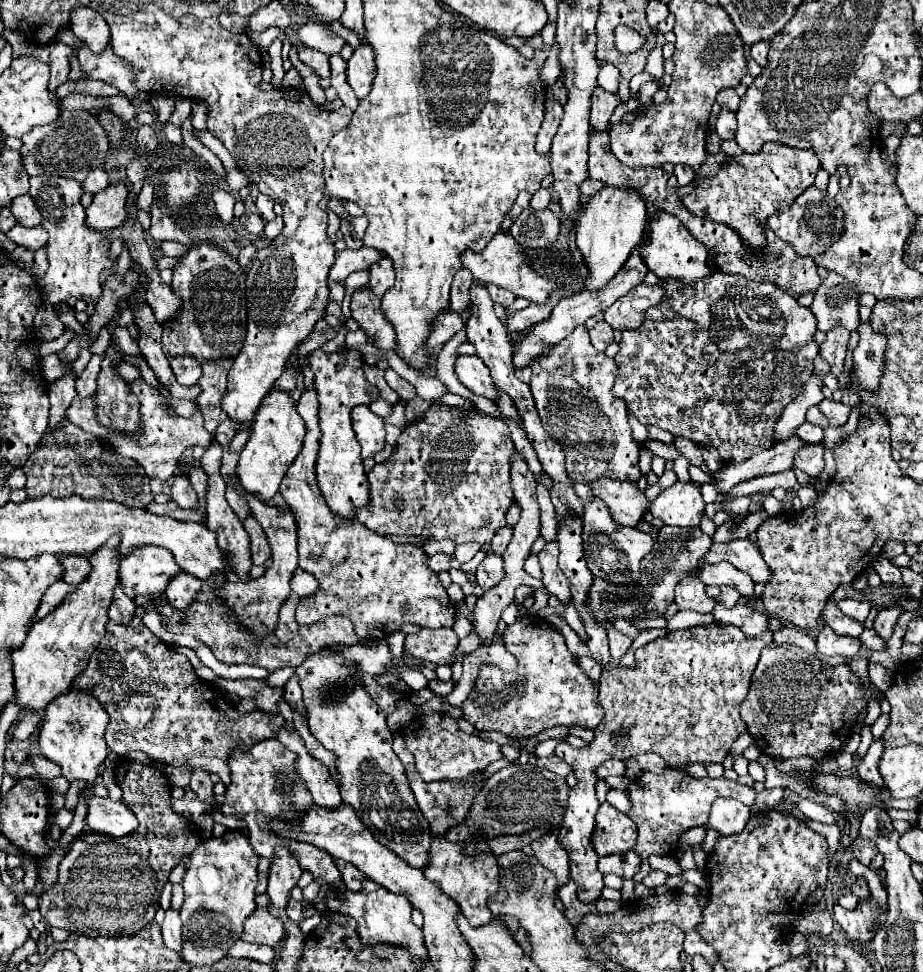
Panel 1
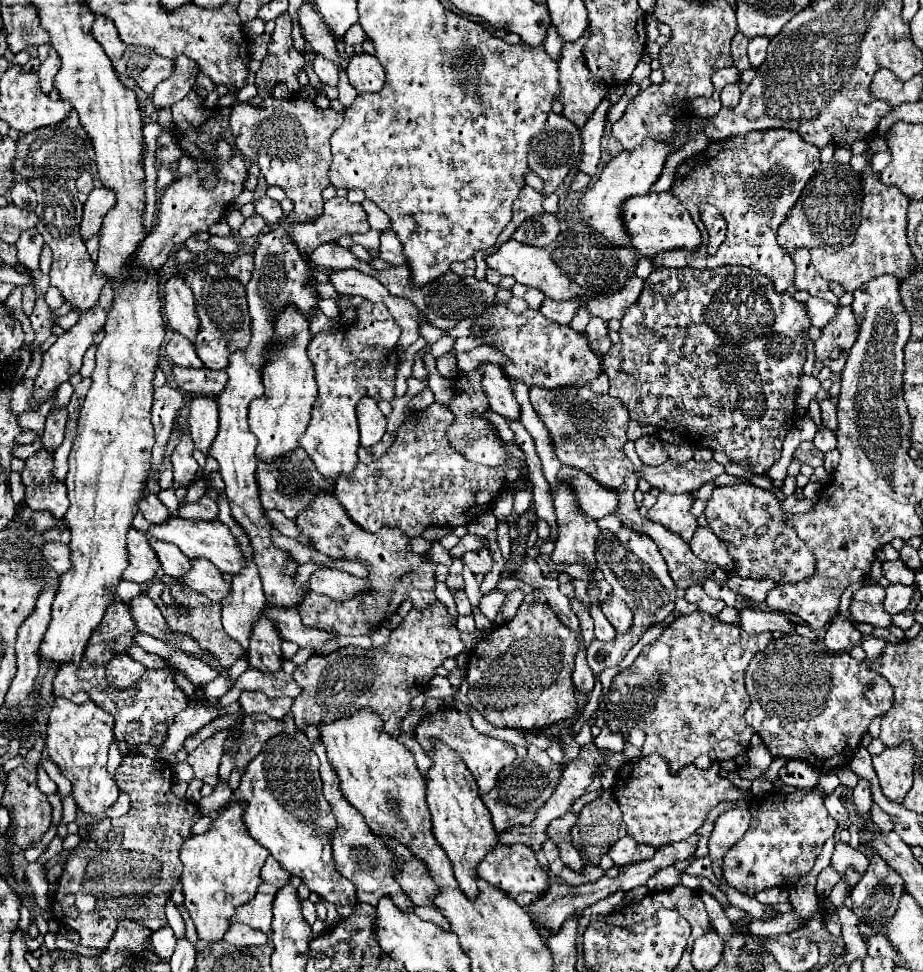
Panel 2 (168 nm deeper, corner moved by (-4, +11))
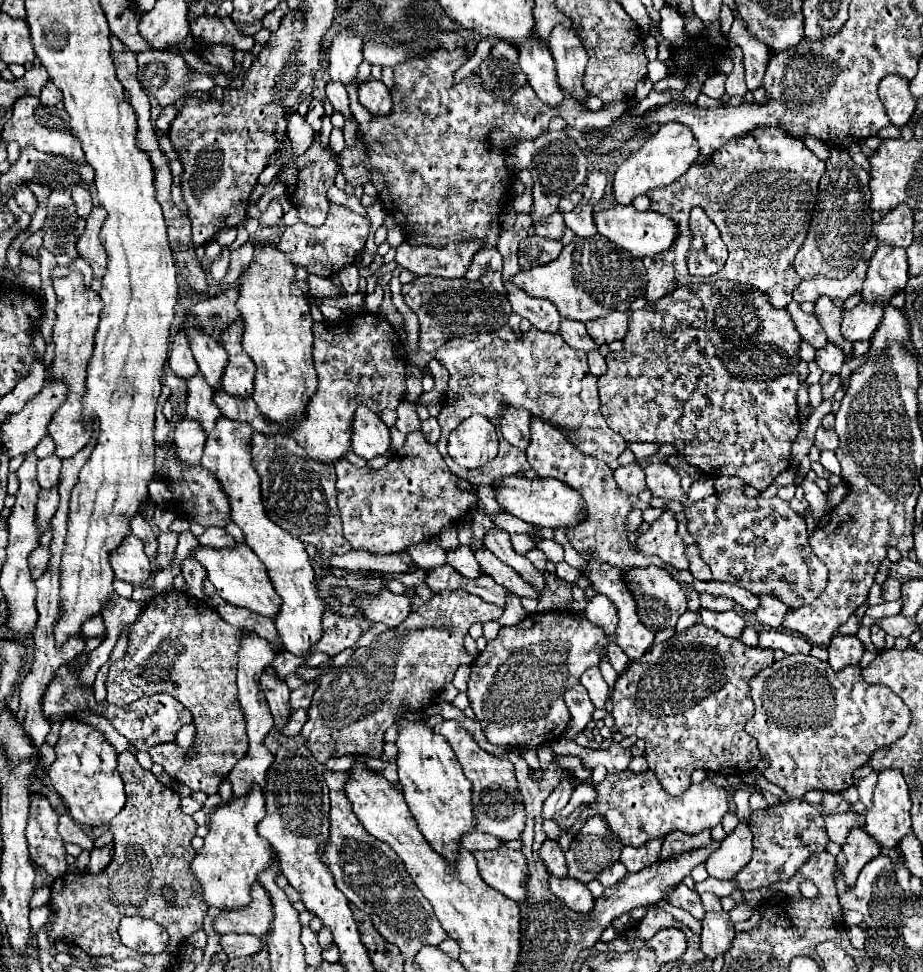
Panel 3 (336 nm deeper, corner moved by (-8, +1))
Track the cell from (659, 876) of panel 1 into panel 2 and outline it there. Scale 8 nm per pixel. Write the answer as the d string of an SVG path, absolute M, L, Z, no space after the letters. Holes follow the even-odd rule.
M667 866L663 870L659 870L649 882L647 882L647 888L651 892L659 892L659 890L667 890L667 888L675 888L679 886L679 872L675 870L675 866Z

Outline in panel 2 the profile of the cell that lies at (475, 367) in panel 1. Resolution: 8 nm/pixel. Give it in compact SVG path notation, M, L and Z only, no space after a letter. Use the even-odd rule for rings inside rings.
M481 364L479 368L483 370L483 388L487 392L491 410L507 420L519 420L519 404L501 368L495 364Z

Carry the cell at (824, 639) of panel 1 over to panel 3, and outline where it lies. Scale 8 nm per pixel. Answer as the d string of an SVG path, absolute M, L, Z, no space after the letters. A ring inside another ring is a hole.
M835 634L835 638L829 644L829 664L833 670L841 670L849 664L859 664L863 652L865 648L857 636Z

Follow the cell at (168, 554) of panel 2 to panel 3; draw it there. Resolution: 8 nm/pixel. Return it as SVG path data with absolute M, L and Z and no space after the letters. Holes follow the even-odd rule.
M137 514L137 516L131 520L131 532L145 544L145 554L147 554L147 558L155 564L155 562L157 562L157 556L159 556L159 554L157 554L157 536L153 534L149 522L145 522L141 514Z

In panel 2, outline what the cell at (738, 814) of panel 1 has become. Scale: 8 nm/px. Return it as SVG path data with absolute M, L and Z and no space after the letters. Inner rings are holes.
M735 808L715 820L715 830L709 838L709 858L717 878L721 878L721 862L727 848L733 848L743 838L749 828L749 818L751 814L747 808Z

